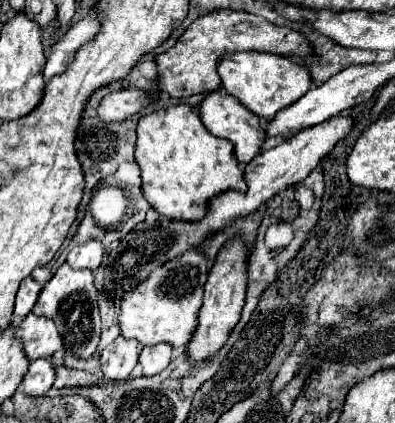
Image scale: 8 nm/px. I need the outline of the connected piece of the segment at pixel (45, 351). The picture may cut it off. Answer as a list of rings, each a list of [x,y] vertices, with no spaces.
[[[27,314],[21,326],[17,328],[17,336],[23,340],[23,348],[29,360],[37,358],[49,358],[59,348],[63,348],[61,334],[57,332],[53,320]]]

